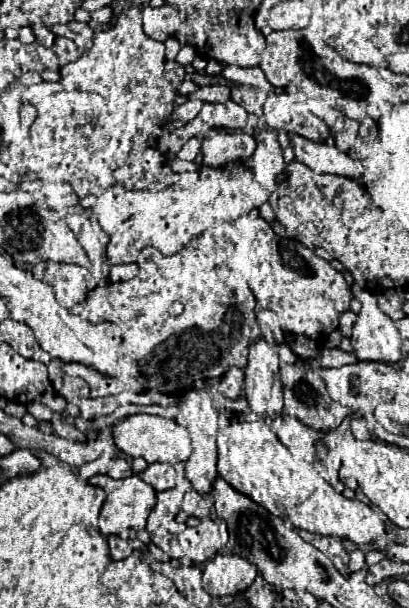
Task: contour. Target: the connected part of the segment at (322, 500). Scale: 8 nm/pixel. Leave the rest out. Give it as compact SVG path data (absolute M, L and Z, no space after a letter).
M231 421L218 435L218 462L217 471L233 489L243 493L245 497L251 497L255 503L263 505L271 515L291 521L297 529L313 531L319 535L329 537L341 537L349 539L357 545L369 545L371 541L379 539L389 527L389 519L373 505L367 505L357 499L347 499L341 493L337 493L327 481L315 473L315 467L307 461L299 461L291 455L291 451L273 435L271 427L265 421Z

